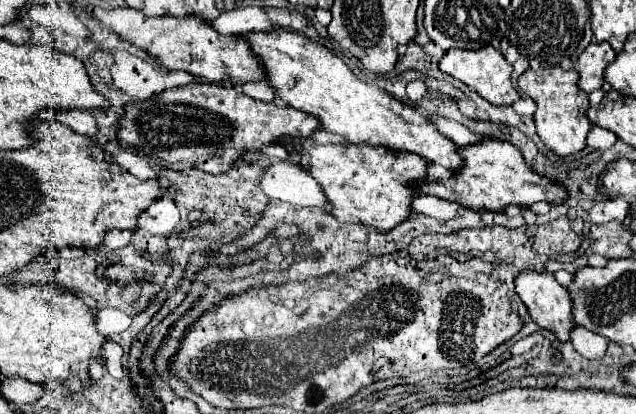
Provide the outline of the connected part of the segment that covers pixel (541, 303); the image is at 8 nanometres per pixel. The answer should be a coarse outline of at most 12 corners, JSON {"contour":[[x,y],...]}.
{"contour":[[526,270],[516,292],[560,342],[576,326],[570,292],[554,274]]}

